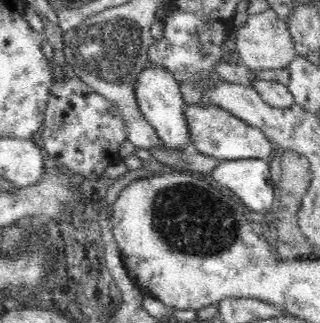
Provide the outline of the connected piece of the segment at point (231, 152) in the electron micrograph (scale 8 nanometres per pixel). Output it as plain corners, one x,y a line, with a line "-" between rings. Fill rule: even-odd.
197,103
186,105
184,113
189,137
191,137
192,151
223,161
246,158
269,160
275,152
275,145
260,128
247,124
244,120
213,103
205,108
199,107

